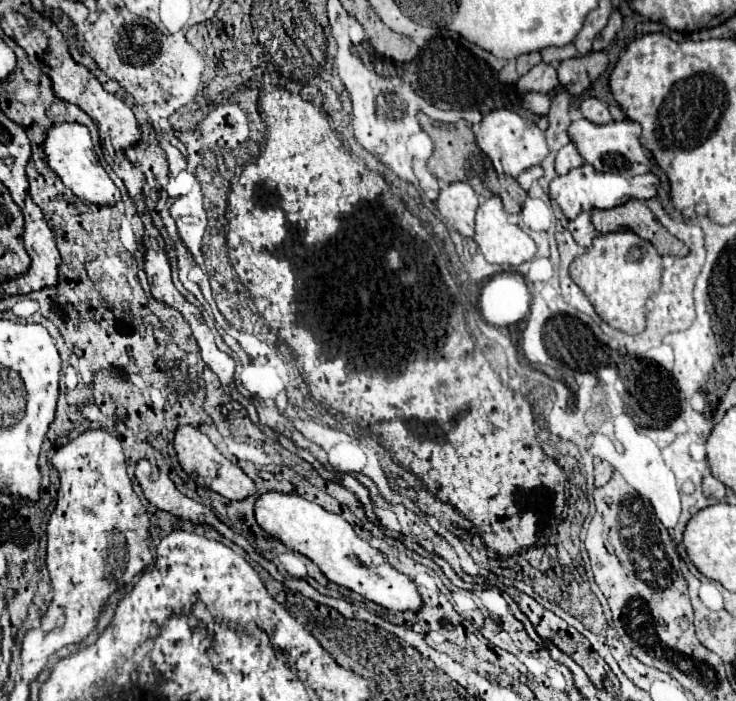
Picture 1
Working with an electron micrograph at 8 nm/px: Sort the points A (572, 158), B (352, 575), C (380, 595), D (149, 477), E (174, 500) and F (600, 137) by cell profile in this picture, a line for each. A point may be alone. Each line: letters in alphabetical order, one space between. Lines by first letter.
A
B C
D E
F

